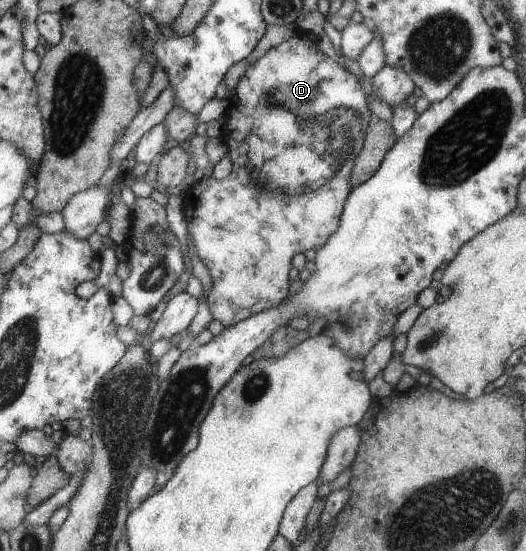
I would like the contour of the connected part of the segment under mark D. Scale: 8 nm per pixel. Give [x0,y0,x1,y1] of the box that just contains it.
[183,33,369,327]

